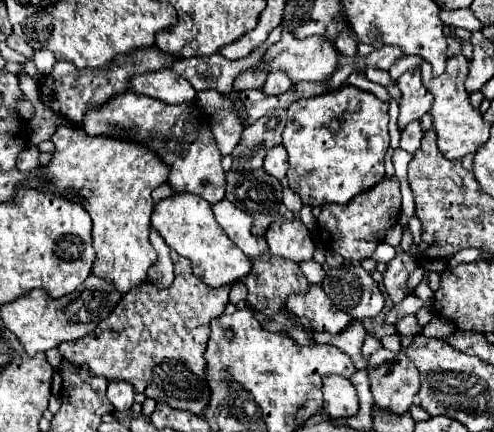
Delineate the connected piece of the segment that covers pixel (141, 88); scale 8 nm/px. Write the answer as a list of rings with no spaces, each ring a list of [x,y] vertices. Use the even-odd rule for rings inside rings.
[[[158,70],[158,74],[138,74],[138,78],[134,78],[132,82],[132,90],[158,98],[166,104],[196,100],[196,90],[192,88],[192,84],[186,78],[178,76],[174,70]]]

